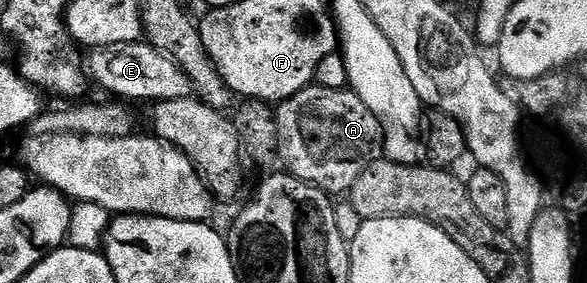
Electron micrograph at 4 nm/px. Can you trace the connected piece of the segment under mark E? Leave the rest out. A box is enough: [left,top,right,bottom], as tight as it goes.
[88,41,192,102]

